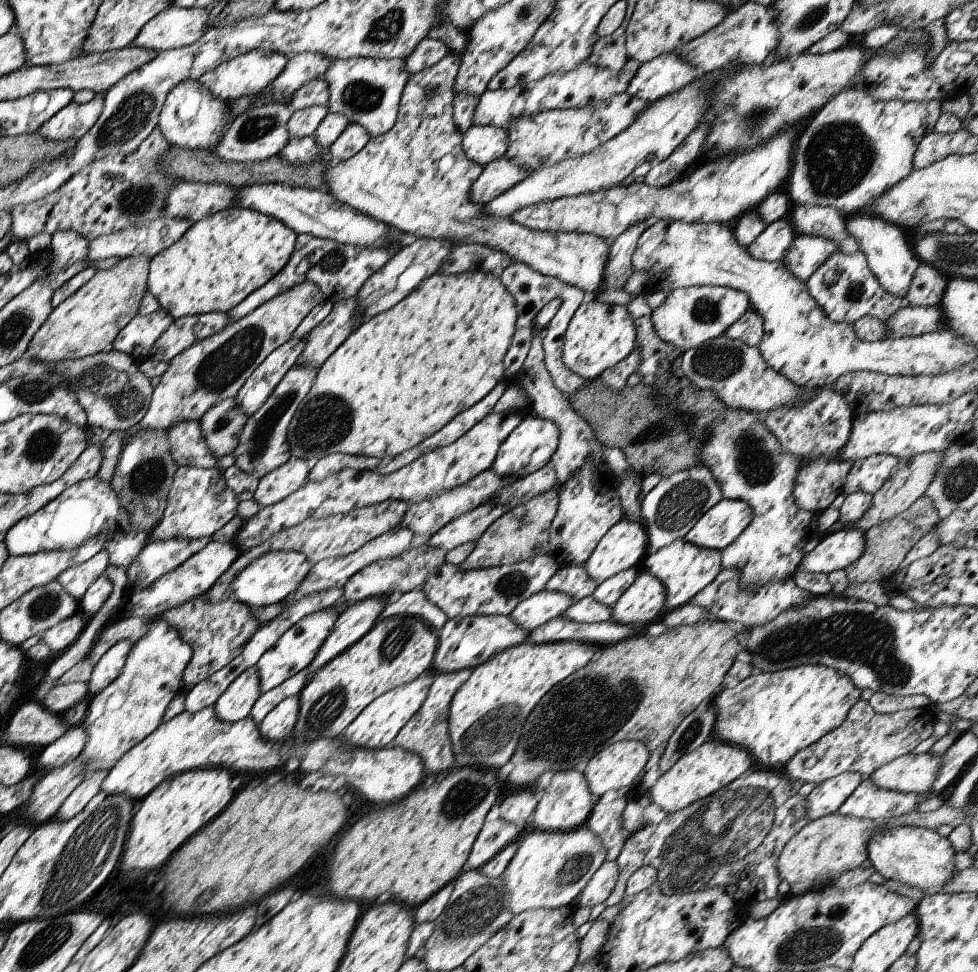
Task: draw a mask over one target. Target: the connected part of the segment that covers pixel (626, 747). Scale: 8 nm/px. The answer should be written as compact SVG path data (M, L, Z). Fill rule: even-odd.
M618 741L607 746L583 770L590 792L593 796L602 796L608 790L620 792L636 780L649 757L649 747L640 741Z

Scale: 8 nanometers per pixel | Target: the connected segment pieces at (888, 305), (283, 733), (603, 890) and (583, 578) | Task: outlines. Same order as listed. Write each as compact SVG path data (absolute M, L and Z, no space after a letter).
M858 250L852 254L836 251L822 263L807 280L807 289L818 306L837 323L855 323L864 315L876 317L884 324L905 303L900 297L884 290L878 279L871 273L865 254Z
M292 695L279 702L259 725L262 737L267 741L285 741L294 736L299 713L299 695Z
M604 861L578 896L578 907L592 908L604 902L616 886L619 868L616 861Z
M584 564L572 567L561 567L546 583L546 591L563 592L576 601L592 595L599 582L596 582L585 569Z

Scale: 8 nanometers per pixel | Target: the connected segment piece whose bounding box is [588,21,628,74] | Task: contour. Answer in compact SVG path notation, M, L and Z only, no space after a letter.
M626 21L612 34L600 37L592 47L589 63L610 69L616 74L627 63Z

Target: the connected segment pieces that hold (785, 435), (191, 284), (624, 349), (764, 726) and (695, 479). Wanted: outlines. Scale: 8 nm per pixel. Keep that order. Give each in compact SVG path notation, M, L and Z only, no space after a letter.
M824 387L811 399L772 409L765 417L766 428L777 436L783 453L796 455L801 462L793 492L796 504L811 514L820 513L842 493L844 480L852 466L850 461L840 461L837 458L839 450L850 436L854 417L852 408L839 392Z
M232 206L196 221L180 240L151 258L148 290L172 318L227 313L288 264L297 234L277 218Z
M585 293L565 332L561 359L574 374L586 381L599 380L604 370L616 366L634 350L636 335L634 319L625 306L603 303Z
M805 664L776 672L762 671L756 676L746 677L734 688L726 687L721 693L718 692L713 700L717 712L714 738L741 746L764 766L786 765L798 751L818 742L830 731L836 730L846 720L854 704L861 700L860 694L862 689L859 689L847 674L824 665Z
M705 465L675 472L660 482L641 502L641 518L647 530L648 553L656 552L674 539L683 539L690 529L715 504L723 499L721 488Z

